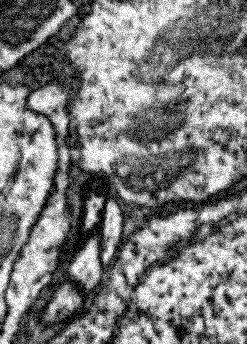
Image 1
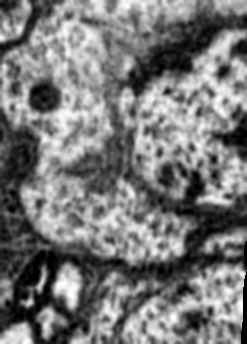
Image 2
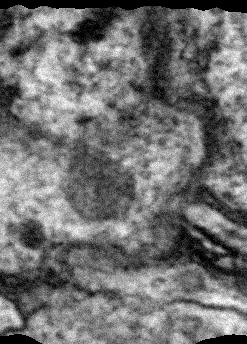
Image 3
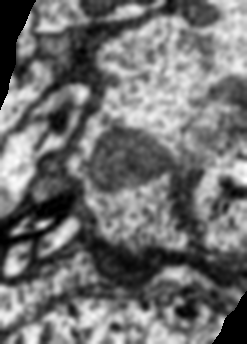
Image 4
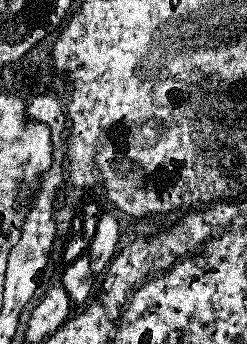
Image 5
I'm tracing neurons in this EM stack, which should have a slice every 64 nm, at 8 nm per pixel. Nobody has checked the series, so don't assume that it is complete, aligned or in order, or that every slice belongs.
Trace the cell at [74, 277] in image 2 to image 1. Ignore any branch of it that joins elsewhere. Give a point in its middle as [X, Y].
[111, 230]

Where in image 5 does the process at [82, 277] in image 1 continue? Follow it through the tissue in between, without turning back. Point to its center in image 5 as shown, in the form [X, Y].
[79, 277]

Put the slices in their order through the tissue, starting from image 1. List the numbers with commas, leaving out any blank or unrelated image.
1, 5, 4, 3, 2

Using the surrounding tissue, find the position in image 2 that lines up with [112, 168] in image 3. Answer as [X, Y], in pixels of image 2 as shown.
[116, 168]

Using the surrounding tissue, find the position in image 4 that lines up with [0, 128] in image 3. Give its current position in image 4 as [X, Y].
[221, 103]

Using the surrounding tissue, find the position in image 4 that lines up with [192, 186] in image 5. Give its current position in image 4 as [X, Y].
[173, 228]

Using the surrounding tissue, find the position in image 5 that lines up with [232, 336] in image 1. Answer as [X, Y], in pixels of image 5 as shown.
[231, 341]

